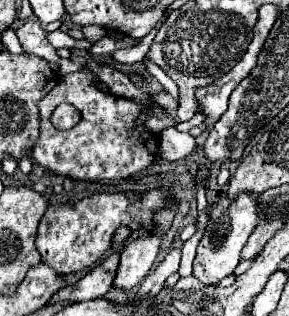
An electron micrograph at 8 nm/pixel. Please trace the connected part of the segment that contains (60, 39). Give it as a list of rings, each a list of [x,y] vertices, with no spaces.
[[[61,30],[49,32],[49,44],[53,48],[83,48],[83,50],[89,50],[93,46],[93,42],[89,42],[89,40],[73,40],[69,34],[65,34]]]

